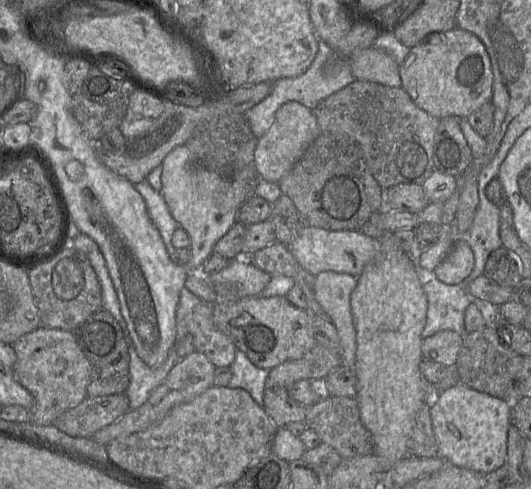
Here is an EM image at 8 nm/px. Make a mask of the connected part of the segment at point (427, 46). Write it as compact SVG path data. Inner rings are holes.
M458 27L446 32L429 34L419 44L410 48L409 54L399 65L399 73L401 88L419 108L438 119L449 116L466 119L483 104L491 102L493 73L485 45L475 34Z

